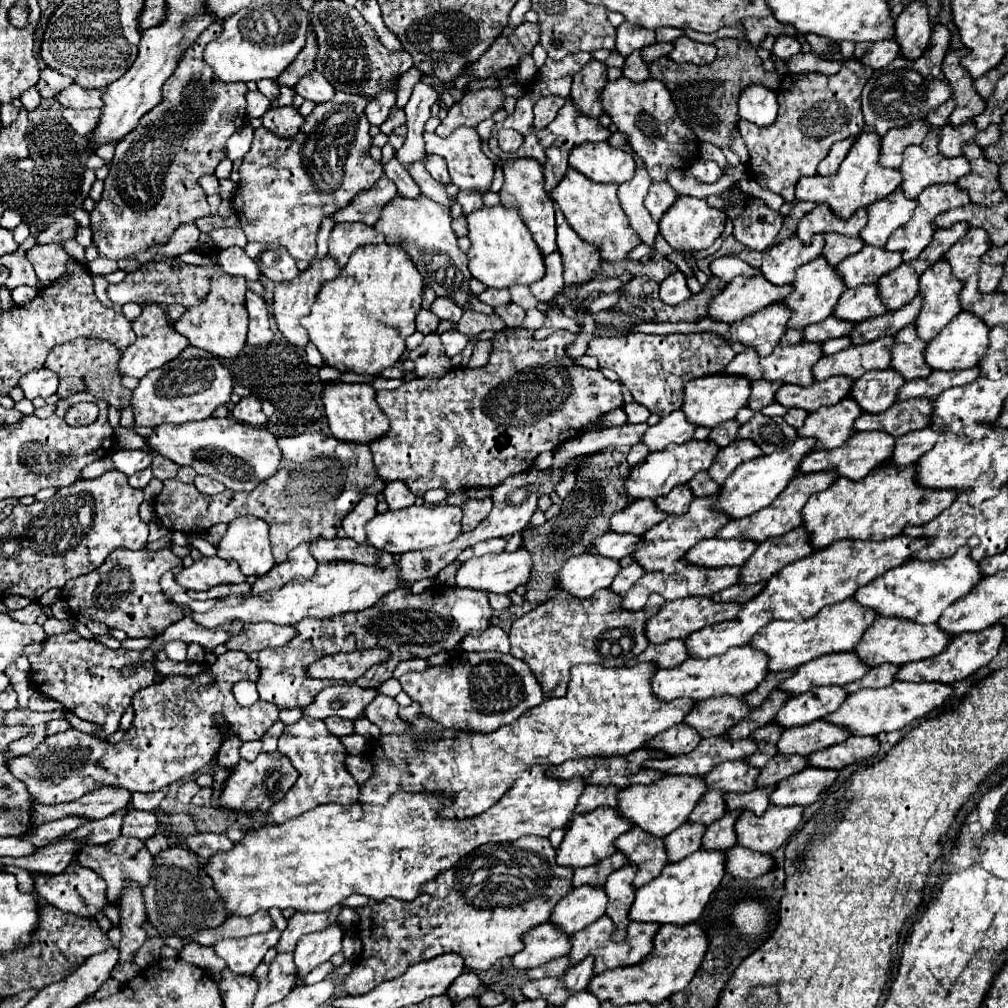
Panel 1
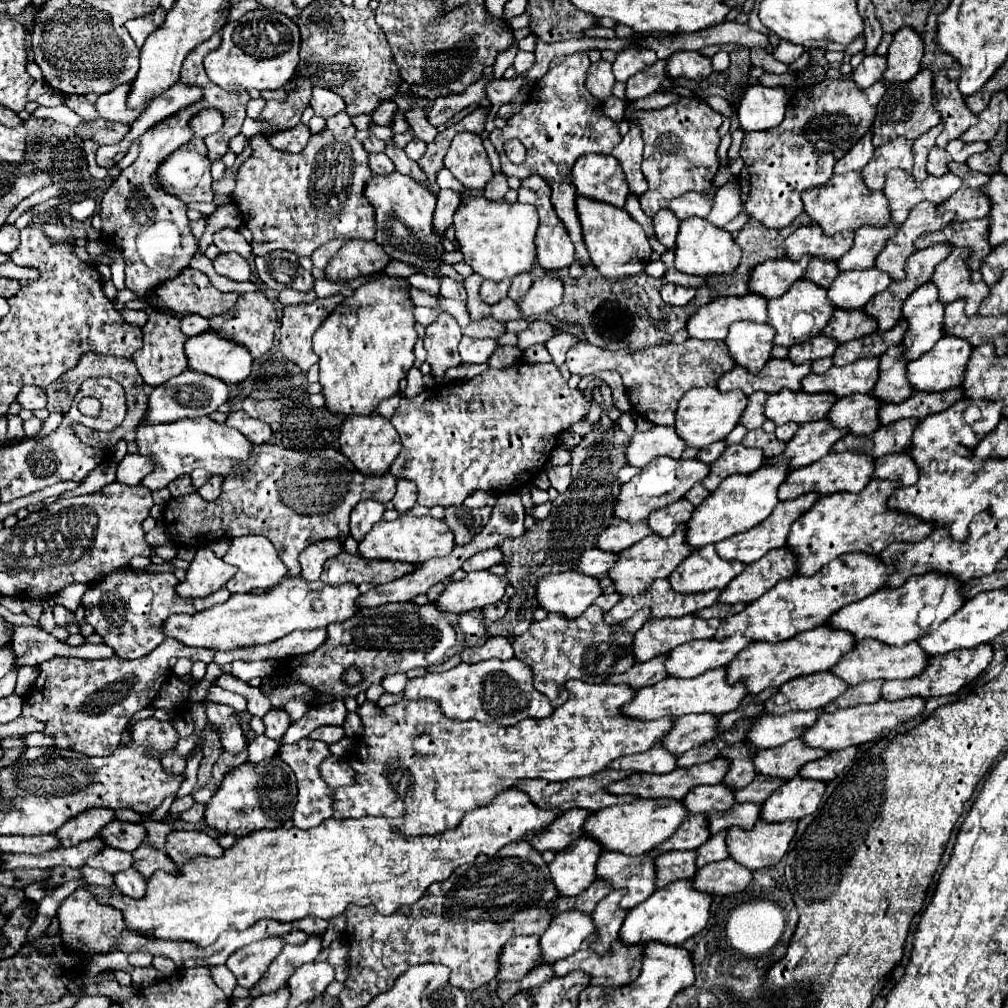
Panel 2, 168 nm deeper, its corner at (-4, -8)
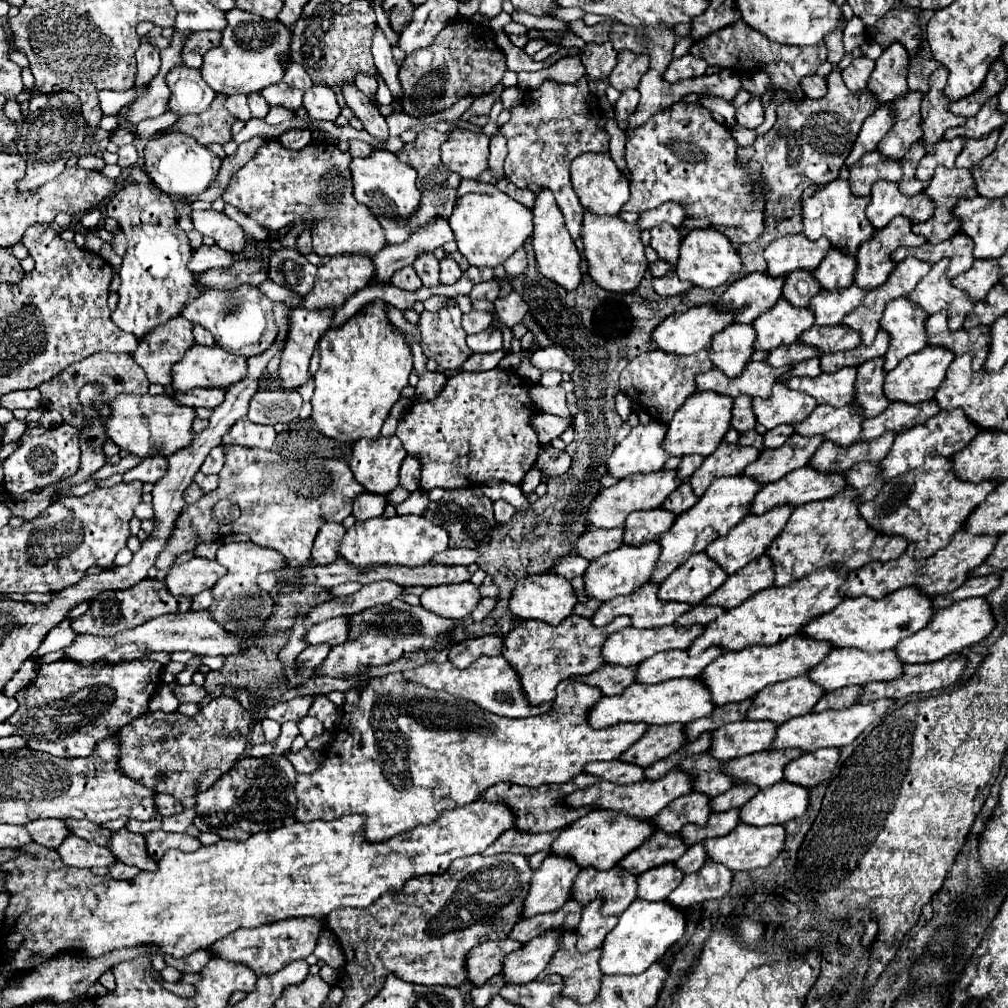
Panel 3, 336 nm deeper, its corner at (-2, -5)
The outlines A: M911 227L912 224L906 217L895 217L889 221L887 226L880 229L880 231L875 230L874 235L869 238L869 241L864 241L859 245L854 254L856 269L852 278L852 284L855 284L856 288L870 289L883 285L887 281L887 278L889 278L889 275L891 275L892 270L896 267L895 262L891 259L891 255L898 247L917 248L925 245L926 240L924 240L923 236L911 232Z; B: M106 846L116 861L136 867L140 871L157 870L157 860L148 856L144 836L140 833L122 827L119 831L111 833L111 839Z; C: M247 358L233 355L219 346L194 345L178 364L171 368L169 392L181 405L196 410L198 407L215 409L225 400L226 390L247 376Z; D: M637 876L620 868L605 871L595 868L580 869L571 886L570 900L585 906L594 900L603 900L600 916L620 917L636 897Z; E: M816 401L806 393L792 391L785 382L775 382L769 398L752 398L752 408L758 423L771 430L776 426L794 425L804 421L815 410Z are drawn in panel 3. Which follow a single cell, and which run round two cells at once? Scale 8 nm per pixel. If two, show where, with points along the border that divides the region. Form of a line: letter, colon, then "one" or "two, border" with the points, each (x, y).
A: one
B: one
C: two, border (225, 390), (213, 387), (196, 387), (185, 392), (172, 394)
D: one
E: one

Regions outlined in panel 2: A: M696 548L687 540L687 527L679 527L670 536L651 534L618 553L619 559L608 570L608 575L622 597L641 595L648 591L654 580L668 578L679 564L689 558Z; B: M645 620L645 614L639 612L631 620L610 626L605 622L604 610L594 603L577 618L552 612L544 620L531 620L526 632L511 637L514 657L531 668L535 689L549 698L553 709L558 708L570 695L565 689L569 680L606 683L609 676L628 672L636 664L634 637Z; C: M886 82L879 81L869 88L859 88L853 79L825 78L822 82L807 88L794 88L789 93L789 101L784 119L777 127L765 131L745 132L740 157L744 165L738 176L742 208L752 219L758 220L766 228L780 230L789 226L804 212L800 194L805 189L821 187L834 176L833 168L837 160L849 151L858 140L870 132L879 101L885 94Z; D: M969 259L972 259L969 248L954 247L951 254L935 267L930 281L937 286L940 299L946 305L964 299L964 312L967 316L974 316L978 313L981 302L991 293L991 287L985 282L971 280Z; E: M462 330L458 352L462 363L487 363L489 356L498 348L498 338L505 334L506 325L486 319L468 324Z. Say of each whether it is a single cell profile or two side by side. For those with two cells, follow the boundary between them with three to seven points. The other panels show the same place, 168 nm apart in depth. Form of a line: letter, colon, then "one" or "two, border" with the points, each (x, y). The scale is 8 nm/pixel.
A: one
B: one
C: one
D: one
E: two, border (463, 336), (480, 338), (497, 339)

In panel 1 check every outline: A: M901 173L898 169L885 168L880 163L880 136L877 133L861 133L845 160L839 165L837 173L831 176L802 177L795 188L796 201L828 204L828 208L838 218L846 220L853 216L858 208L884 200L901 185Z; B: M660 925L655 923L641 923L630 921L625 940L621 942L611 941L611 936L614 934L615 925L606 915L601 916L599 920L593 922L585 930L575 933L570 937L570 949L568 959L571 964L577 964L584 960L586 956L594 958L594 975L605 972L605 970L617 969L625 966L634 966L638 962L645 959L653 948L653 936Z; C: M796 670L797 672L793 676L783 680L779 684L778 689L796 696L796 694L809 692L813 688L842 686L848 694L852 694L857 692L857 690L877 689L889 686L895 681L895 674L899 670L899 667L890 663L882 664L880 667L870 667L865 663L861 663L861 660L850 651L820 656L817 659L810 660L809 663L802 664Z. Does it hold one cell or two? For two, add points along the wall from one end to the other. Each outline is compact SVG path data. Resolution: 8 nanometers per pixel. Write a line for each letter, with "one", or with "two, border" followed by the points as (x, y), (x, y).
A: one
B: one
C: two, border (870, 667), (860, 678), (843, 686)

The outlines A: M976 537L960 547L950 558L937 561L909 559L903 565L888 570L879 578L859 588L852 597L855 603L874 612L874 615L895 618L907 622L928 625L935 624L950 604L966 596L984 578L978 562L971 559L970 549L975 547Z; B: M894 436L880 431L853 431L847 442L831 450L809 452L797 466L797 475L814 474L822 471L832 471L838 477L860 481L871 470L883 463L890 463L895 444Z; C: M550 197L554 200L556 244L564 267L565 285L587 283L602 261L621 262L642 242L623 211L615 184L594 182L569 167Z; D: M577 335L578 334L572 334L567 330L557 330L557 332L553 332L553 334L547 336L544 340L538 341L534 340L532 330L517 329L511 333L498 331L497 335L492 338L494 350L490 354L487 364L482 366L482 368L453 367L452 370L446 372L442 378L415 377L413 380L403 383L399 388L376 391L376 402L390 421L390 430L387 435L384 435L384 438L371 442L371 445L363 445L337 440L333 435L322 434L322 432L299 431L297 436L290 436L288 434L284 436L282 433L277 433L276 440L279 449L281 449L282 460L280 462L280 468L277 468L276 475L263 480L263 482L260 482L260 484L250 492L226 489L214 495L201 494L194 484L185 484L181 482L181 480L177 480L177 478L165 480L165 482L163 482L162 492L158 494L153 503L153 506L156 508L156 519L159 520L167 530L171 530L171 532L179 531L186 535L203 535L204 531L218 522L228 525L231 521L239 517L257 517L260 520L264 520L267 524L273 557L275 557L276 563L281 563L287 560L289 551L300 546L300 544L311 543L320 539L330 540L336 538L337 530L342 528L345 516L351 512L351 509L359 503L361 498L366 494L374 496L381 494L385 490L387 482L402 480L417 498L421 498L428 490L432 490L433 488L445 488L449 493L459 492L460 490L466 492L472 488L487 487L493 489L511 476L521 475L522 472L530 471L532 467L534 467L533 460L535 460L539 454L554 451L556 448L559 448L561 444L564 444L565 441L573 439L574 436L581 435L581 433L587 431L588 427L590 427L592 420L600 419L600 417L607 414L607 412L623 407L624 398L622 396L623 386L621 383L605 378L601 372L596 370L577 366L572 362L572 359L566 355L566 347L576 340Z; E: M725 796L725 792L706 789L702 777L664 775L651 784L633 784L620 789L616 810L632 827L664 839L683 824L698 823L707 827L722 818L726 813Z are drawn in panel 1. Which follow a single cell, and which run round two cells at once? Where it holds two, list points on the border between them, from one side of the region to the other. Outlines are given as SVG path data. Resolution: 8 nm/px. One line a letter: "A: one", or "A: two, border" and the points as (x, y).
A: one
B: one
C: two, border (554, 203), (562, 212), (569, 226), (582, 239), (597, 248), (602, 260)
D: two, border (368, 445), (377, 475), (385, 483)
E: two, border (706, 789), (689, 812), (685, 820), (686, 822)

